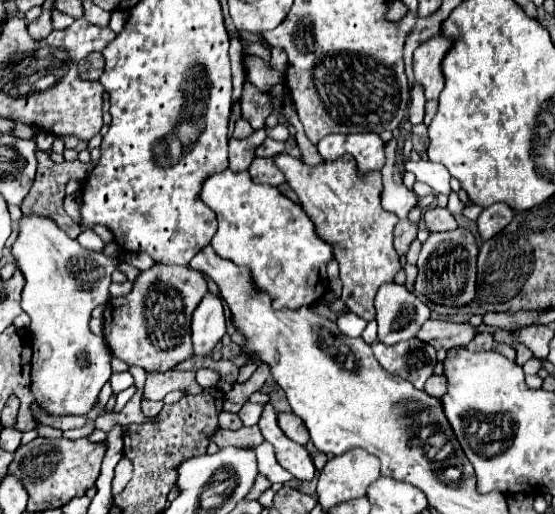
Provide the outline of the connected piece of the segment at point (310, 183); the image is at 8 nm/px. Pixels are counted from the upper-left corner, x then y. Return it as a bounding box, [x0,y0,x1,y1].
[272,153,400,321]

